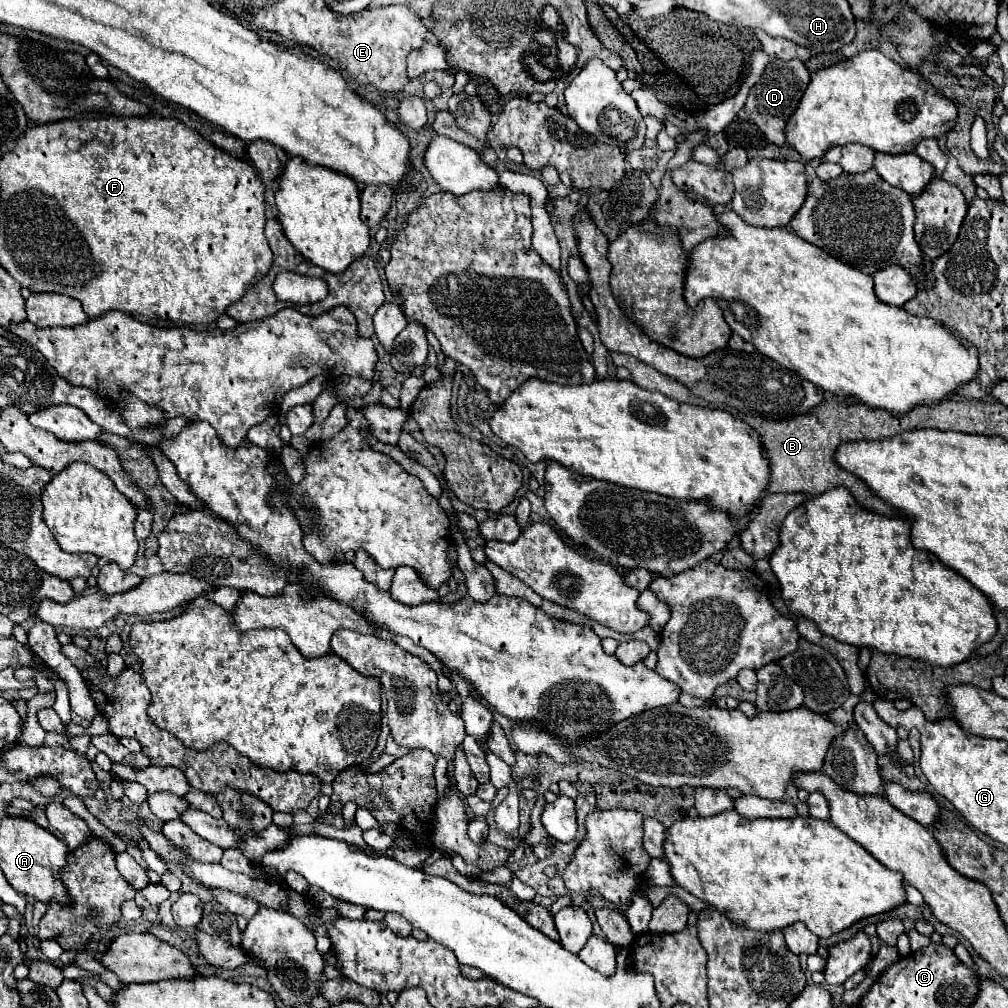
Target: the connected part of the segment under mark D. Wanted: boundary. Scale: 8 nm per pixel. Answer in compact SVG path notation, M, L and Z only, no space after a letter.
M771 60L761 80L751 88L745 110L769 142L777 146L785 144L785 122L791 116L791 112L797 108L797 102L803 96L807 84L809 84L809 72L801 60Z

